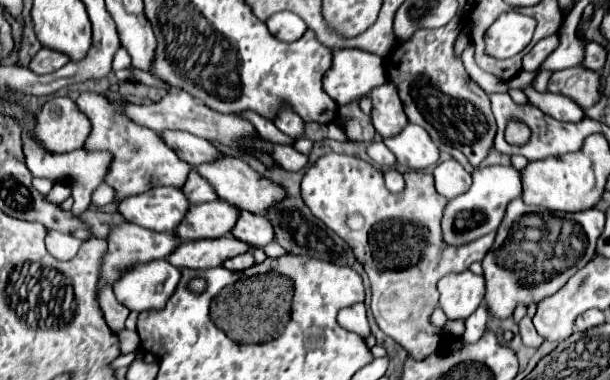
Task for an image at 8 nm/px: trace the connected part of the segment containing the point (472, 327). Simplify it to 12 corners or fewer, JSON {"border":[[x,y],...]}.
{"border":[[482,305],[466,319],[466,331],[456,343],[474,343],[482,337],[490,317]]}

